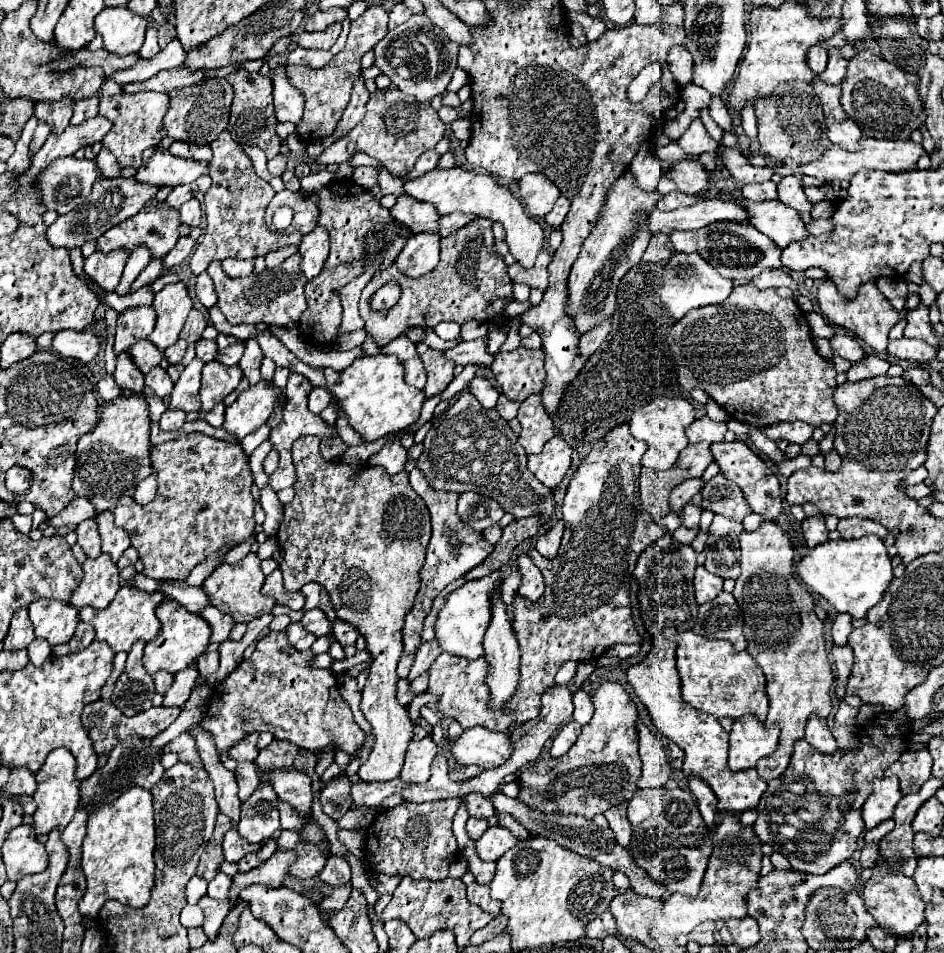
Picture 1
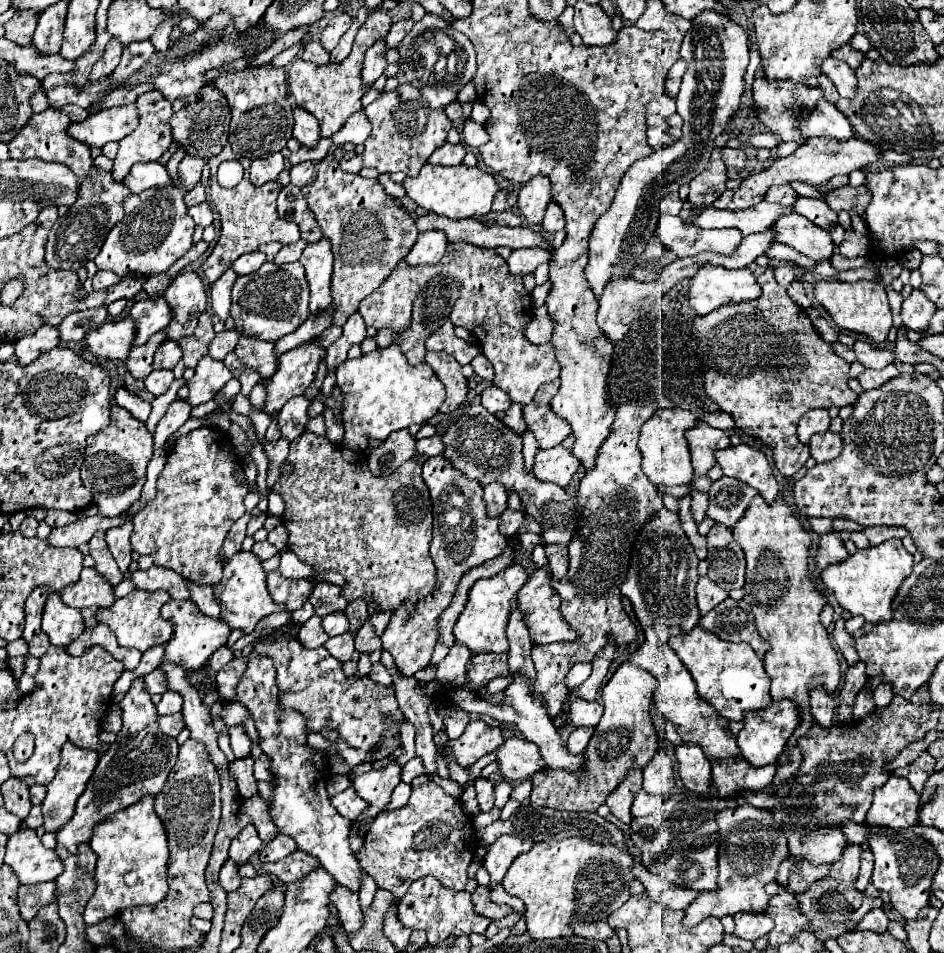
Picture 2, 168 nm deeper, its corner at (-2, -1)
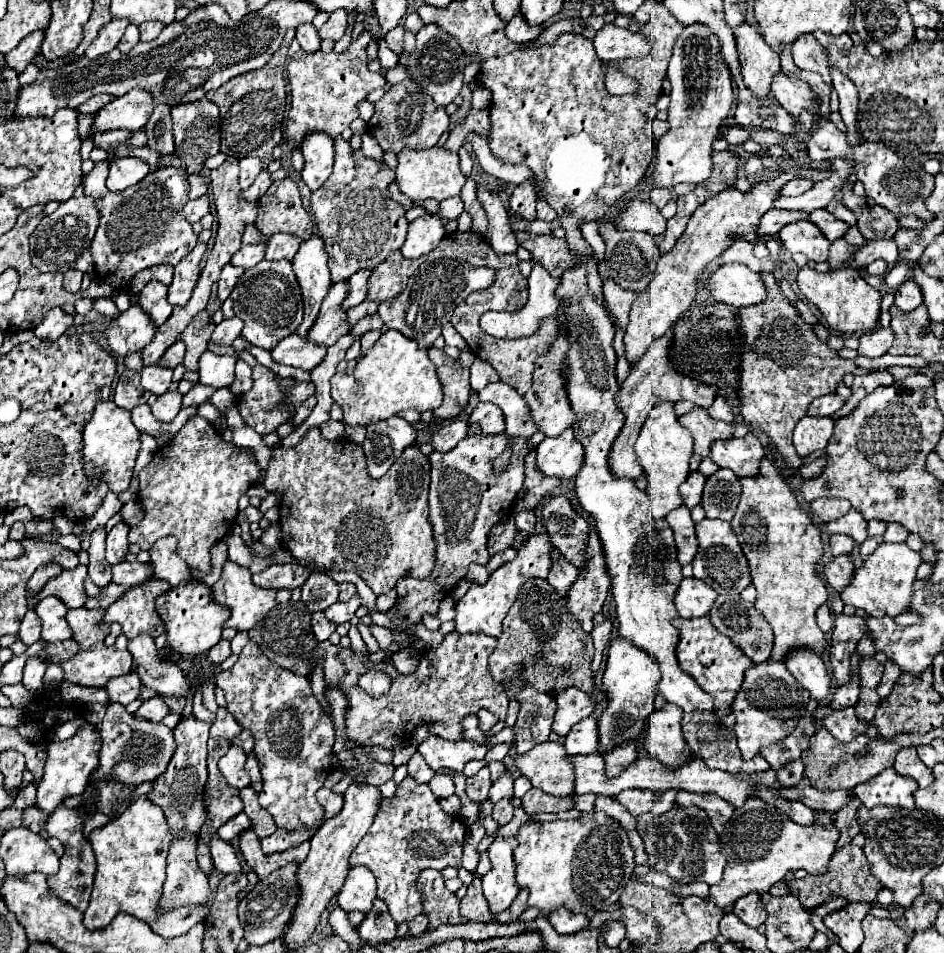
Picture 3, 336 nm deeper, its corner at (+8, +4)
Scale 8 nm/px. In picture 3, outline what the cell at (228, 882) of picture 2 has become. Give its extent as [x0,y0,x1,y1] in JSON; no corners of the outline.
[212,835,240,875]

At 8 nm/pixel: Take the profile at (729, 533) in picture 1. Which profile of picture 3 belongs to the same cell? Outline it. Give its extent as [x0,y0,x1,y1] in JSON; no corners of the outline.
[694,519,752,595]

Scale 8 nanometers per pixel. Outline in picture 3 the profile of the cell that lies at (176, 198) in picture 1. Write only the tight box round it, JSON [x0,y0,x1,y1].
[188,175,208,199]

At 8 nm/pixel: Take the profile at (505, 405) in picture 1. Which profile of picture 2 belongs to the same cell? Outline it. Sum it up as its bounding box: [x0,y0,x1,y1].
[496,402,526,434]

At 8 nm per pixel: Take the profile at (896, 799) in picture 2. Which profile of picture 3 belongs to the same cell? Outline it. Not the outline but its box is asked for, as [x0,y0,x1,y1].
[854,769,918,809]

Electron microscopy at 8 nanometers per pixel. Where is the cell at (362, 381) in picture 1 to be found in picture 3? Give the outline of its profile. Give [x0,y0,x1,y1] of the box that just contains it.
[332,329,444,425]

